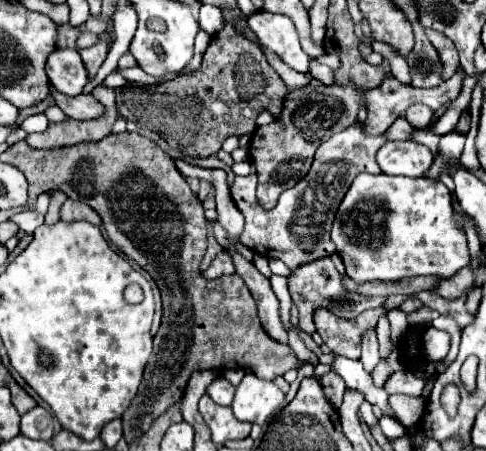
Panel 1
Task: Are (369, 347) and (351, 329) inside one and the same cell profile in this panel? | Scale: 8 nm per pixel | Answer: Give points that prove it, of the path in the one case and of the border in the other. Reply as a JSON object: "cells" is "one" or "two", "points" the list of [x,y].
{"cells":"two","points":[[360,359],[361,336],[368,329],[376,327]]}

